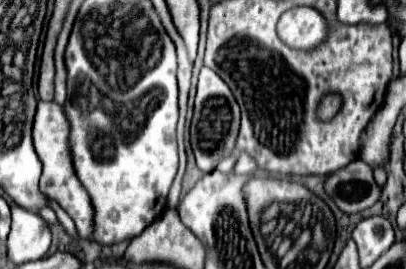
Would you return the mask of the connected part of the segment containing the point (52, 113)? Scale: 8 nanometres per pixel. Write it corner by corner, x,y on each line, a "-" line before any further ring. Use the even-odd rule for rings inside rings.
42,102
38,104
38,114
34,118
34,148
36,154
44,166
42,178
40,178
40,190
50,200
56,200
68,216
74,220
80,238
92,240
94,232
94,208
90,202
90,194
78,180
74,172
74,160
72,160
72,148
70,148
70,122
66,118
64,106
58,106
56,102

